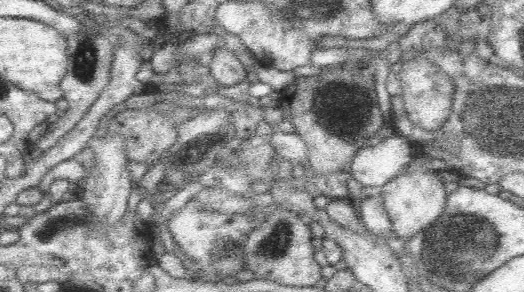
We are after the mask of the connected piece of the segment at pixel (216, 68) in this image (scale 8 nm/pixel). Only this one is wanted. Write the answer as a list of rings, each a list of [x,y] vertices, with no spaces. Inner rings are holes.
[[[219,49],[217,53],[213,53],[213,61],[211,61],[211,81],[213,85],[221,85],[221,87],[233,87],[239,85],[243,81],[247,81],[247,71],[243,69],[243,65],[237,61],[235,51],[231,49]]]

